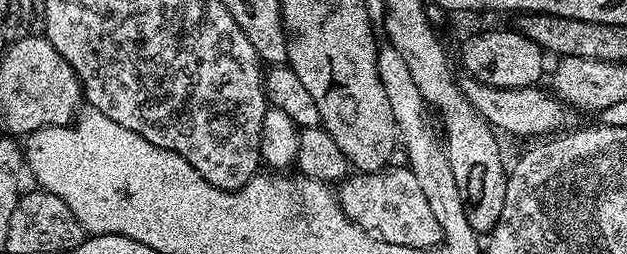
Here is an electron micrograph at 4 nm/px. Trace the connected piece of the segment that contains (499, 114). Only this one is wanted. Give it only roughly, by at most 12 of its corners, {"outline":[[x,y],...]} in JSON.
{"outline":[[460,85],[494,129],[542,138],[570,112],[547,89]]}

